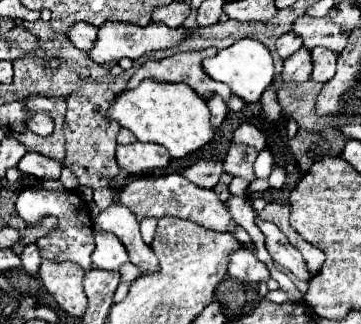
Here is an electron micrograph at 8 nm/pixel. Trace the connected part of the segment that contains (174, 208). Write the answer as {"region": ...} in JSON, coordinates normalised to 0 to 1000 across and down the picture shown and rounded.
{"region":[[[468,537],[468,543],[435,543],[435,549],[380,549],[380,556],[357,562],[352,574],[341,574],[324,617],[341,623],[346,636],[357,636],[357,648],[374,648],[374,660],[385,660],[385,679],[402,667],[429,667],[429,673],[496,667],[496,673],[524,673],[546,691],[562,691],[562,698],[573,698],[584,710],[607,710],[607,716],[640,716],[651,704],[640,660],[629,654],[623,630],[601,611],[601,599],[590,586],[551,580],[535,562],[518,562],[518,549],[507,549],[501,537]]]}

